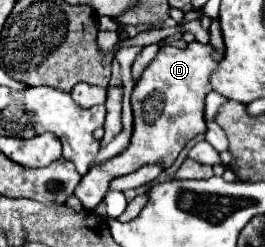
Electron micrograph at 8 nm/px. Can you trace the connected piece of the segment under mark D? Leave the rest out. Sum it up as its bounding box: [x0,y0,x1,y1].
[74,41,218,209]

